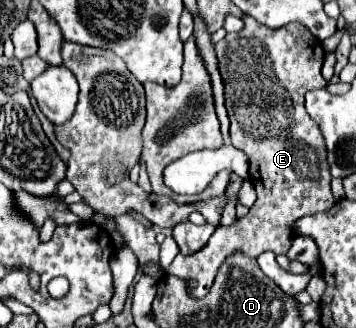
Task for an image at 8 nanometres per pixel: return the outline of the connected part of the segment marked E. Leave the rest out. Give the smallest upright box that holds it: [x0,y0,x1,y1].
[164,16,336,298]

